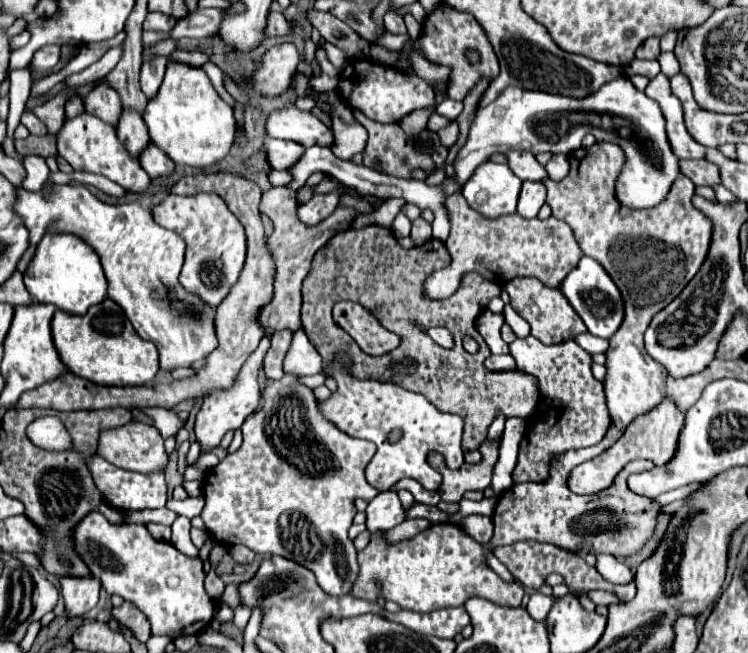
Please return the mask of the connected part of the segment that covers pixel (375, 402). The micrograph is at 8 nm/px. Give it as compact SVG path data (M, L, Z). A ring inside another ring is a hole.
M337 353L333 363L325 369L325 375L337 381L337 391L331 393L329 399L325 401L317 401L321 415L325 415L325 419L329 419L337 429L345 431L347 435L369 439L377 445L377 453L365 469L365 477L375 489L389 491L399 479L409 477L419 481L427 491L437 491L443 477L427 463L427 457L431 451L437 451L445 457L447 467L457 469L463 465L461 417L437 411L423 395L411 393L399 385L357 379L351 375L351 365L353 363L347 353ZM391 429L403 431L401 441L397 443L387 441Z

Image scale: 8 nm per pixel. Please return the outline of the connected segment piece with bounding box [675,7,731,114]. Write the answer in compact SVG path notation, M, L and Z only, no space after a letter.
M731 7L715 11L701 27L693 29L681 29L679 39L675 45L675 55L681 63L681 71L691 79L695 101L702 110L721 114L721 99L713 97L709 93L709 75L707 75L707 61L705 61L705 41L707 35L721 19L727 19L731 15Z

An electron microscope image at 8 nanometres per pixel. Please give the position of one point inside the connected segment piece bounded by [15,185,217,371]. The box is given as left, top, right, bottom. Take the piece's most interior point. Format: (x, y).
(142, 261)

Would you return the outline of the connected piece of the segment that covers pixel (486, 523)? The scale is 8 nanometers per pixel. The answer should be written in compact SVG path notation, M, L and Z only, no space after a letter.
M469 515L465 519L461 519L461 529L467 531L467 535L471 535L477 543L487 545L493 537L493 523L491 517L483 517L483 515Z

